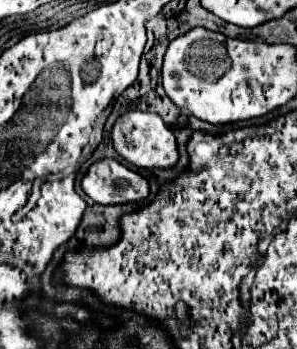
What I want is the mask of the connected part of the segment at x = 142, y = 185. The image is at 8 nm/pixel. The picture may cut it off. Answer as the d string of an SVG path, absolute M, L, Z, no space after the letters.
M101 159L93 163L85 173L81 187L85 195L101 205L139 201L149 195L147 181L115 159Z

